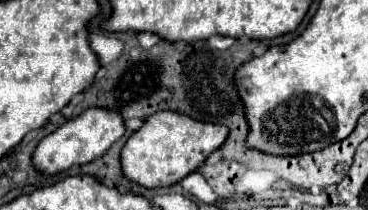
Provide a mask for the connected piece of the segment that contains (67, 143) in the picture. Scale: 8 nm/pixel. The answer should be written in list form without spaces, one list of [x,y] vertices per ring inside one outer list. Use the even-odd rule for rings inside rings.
[[[91,107],[91,109],[85,109],[81,115],[69,119],[65,125],[61,125],[51,135],[43,137],[33,153],[33,163],[43,173],[67,171],[73,165],[85,165],[85,163],[101,157],[123,135],[125,135],[125,121],[123,121],[121,113],[117,113],[115,109]]]

